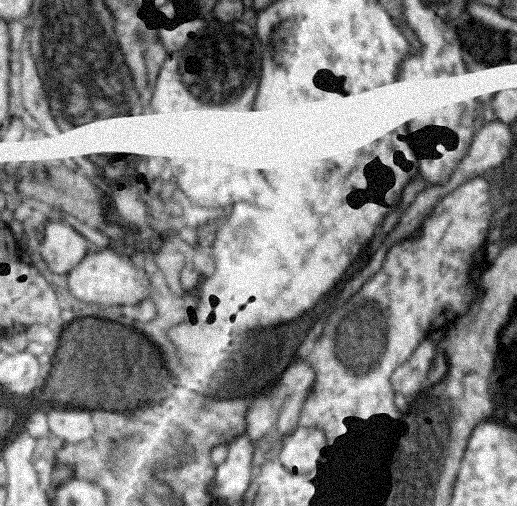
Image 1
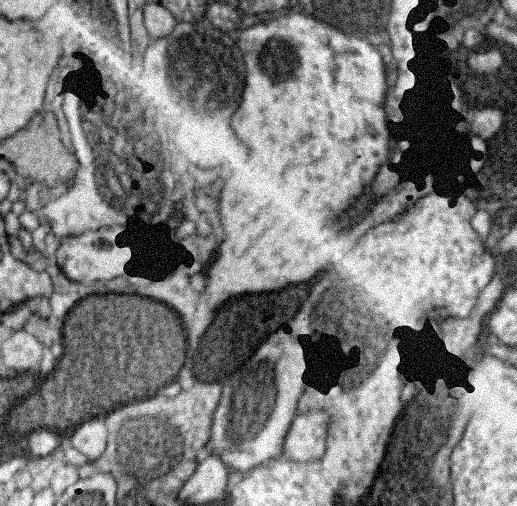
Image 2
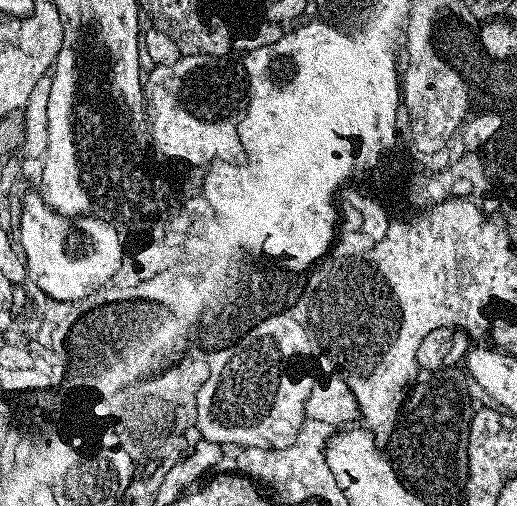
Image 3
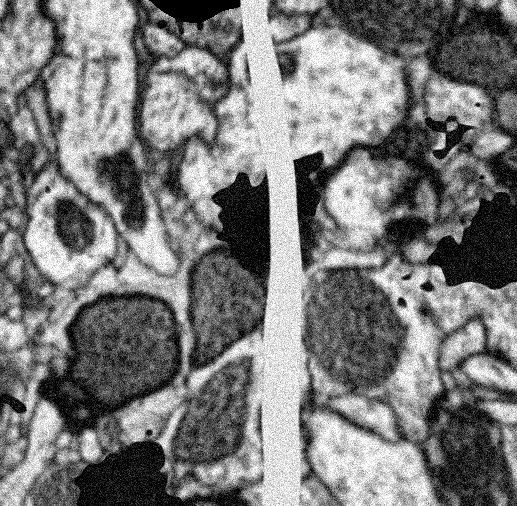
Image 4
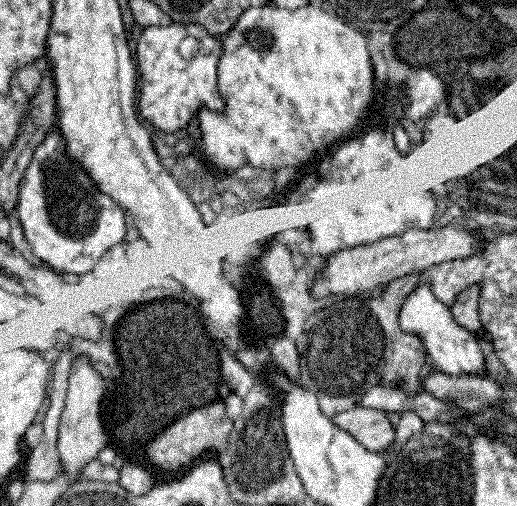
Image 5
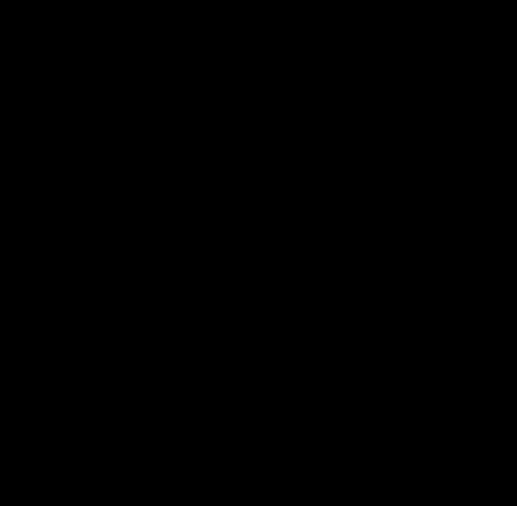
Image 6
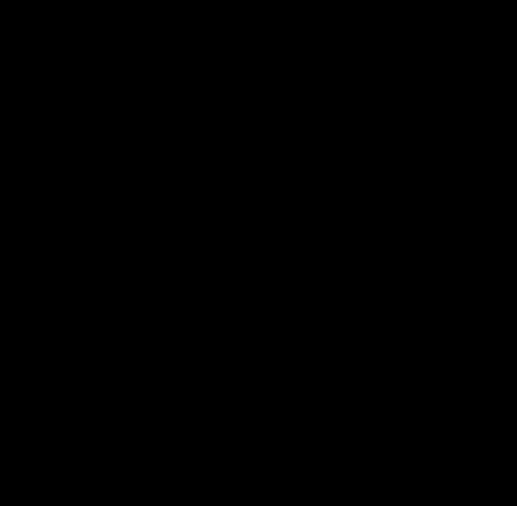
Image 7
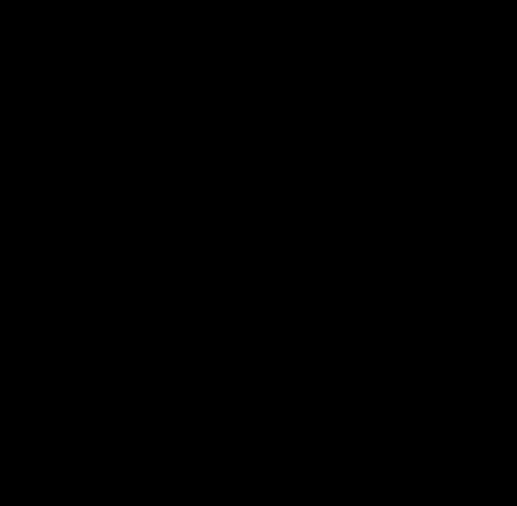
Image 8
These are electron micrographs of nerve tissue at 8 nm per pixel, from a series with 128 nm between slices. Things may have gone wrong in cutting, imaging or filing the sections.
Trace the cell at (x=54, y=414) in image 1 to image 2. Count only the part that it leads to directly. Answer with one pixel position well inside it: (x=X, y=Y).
(x=92, y=437)

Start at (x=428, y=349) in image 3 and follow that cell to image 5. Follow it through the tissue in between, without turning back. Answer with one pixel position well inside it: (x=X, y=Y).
(x=465, y=310)

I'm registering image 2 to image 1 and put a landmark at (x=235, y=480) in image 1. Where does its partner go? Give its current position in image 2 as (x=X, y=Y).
(x=220, y=473)

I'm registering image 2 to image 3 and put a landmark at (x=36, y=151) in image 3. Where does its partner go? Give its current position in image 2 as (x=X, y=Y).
(x=56, y=158)

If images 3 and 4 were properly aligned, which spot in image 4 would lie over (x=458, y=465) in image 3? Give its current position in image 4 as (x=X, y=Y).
(x=499, y=474)

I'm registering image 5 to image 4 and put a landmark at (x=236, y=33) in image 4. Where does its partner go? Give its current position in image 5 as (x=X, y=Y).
(x=239, y=5)

